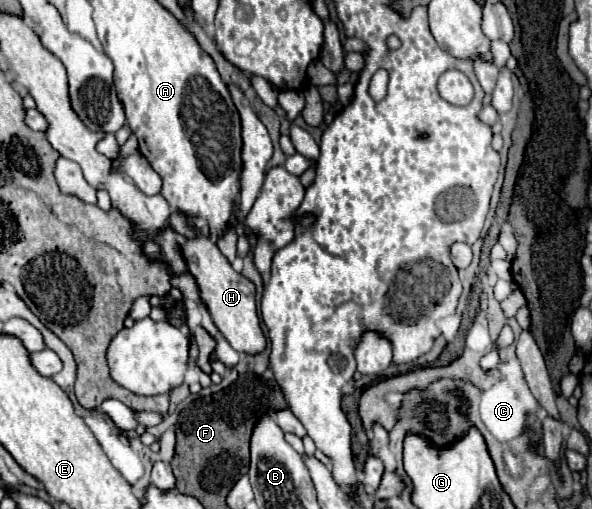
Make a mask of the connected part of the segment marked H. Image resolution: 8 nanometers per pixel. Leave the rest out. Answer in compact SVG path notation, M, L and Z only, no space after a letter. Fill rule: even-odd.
M206 236L188 238L182 246L182 254L186 258L190 274L198 282L200 296L202 296L206 308L210 310L210 316L212 316L216 328L230 342L230 346L236 348L240 354L264 352L268 346L268 340L262 332L260 318L256 312L256 298L254 298L256 288L254 288L254 284L248 278L244 278L242 274L234 272L234 268L226 260L226 256Z

